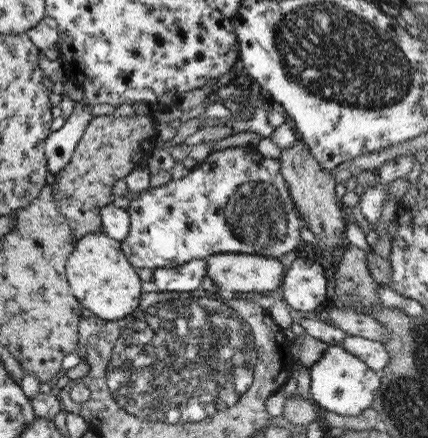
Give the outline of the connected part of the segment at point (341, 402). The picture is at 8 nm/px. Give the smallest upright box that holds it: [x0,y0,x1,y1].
[309,344,381,416]

